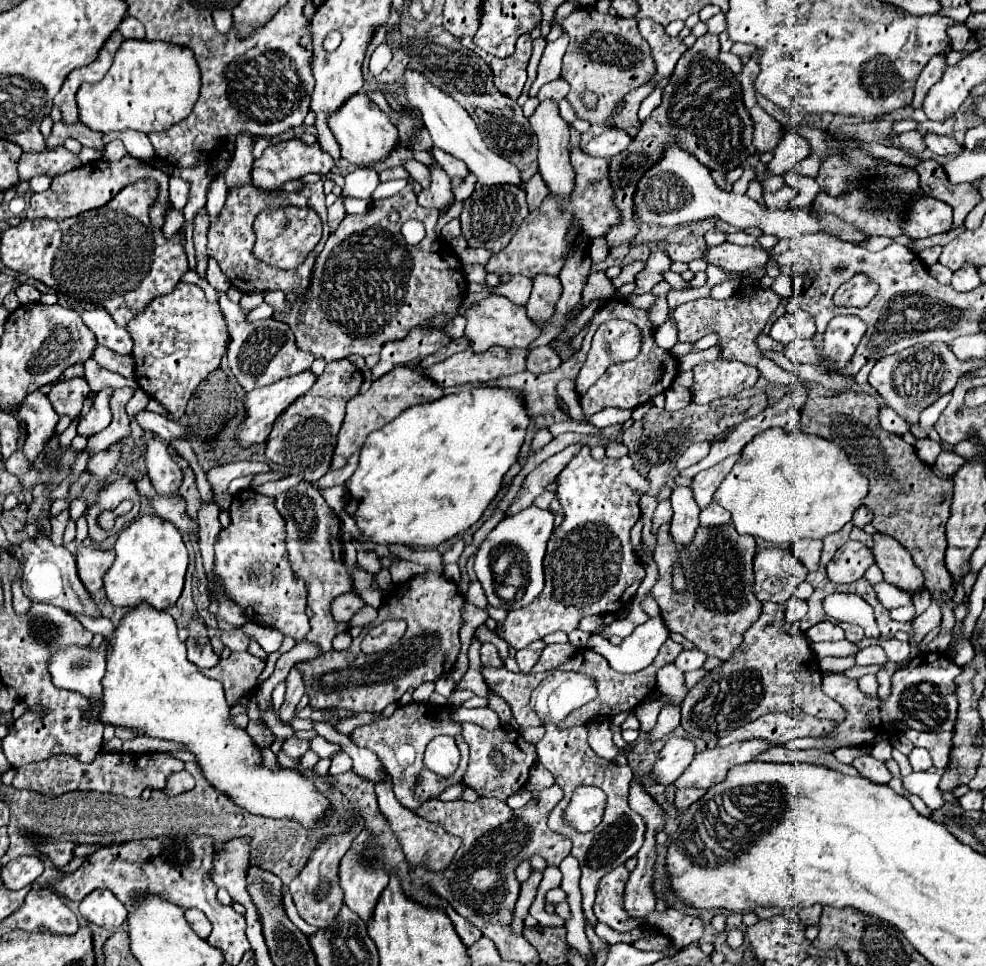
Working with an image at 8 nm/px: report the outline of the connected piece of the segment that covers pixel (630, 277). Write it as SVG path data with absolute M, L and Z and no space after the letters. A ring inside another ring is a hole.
M635 260L635 262L631 262L631 264L623 266L621 274L619 274L617 278L613 278L615 288L619 288L619 286L621 286L621 284L625 284L625 282L635 282L635 276L637 276L643 268L645 268L645 262L643 262L643 260Z

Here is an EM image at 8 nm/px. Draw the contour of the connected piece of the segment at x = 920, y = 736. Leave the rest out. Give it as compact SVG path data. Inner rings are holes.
M909 730L905 734L915 746L927 748L931 752L933 764L935 768L947 768L949 766L949 750L953 750L951 742L953 742L953 732L941 732L941 734L933 734L933 732L917 732L917 730Z

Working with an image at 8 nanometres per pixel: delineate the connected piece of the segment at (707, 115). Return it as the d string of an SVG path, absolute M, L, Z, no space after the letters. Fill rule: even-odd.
M705 34L681 56L669 84L665 86L661 104L651 112L651 116L641 122L637 136L631 146L609 158L609 182L613 190L613 204L621 212L621 224L615 224L607 232L609 246L619 246L629 242L637 234L633 222L633 190L639 178L661 158L667 144L677 142L683 150L691 152L709 170L729 172L737 168L749 154L755 152L753 146L753 122L743 106L741 84L735 74L727 68L717 68L719 40L715 34Z

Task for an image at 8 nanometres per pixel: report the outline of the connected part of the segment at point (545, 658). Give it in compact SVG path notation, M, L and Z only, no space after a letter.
M571 642L565 644L547 644L541 652L539 662L535 664L535 668L531 672L545 672L545 670L555 670L557 666L565 664L565 660L569 660L575 654L575 646Z

